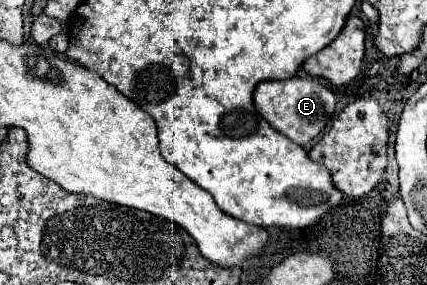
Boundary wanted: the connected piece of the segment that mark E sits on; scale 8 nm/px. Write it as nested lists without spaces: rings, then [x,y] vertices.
[[[291,77],[287,81],[261,81],[253,93],[257,113],[281,135],[297,145],[311,143],[327,125],[335,111],[335,95],[323,83],[309,77]]]

